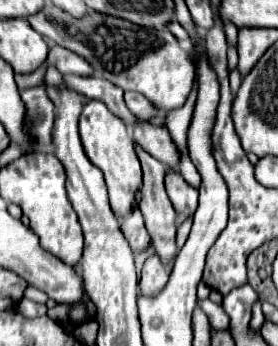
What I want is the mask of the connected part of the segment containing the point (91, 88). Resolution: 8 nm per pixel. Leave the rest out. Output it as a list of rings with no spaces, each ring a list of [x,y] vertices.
[[[65,74],[63,82],[69,90],[85,96],[85,98],[95,98],[107,104],[107,108],[117,114],[119,118],[123,118],[127,122],[127,126],[133,124],[133,114],[129,112],[129,108],[123,102],[123,90],[119,90],[115,84],[107,82],[105,78],[97,78],[97,76],[75,76],[75,74]]]

